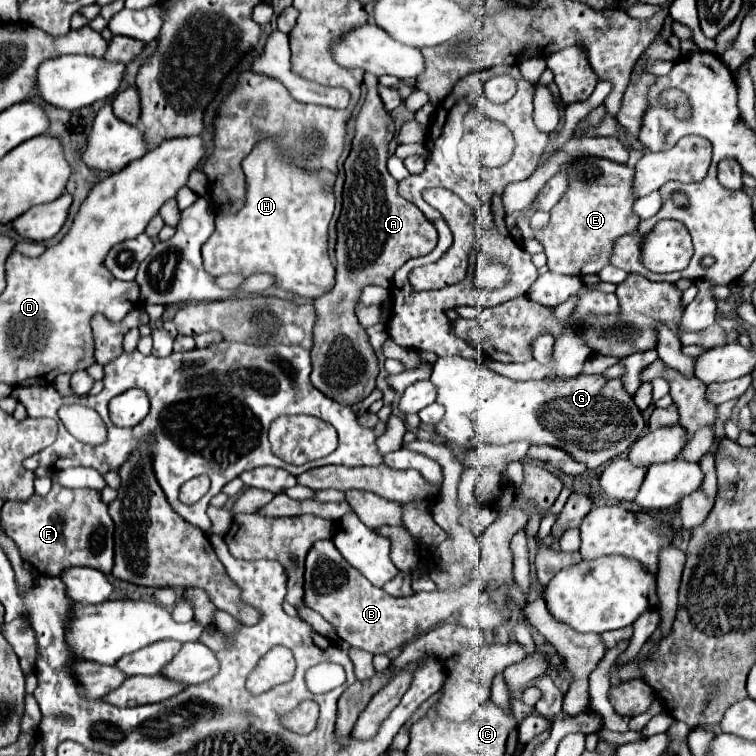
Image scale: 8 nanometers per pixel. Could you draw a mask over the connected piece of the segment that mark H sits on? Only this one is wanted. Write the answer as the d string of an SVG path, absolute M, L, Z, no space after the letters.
M262 140L258 146L246 156L242 162L248 192L246 192L246 204L238 214L230 216L216 216L216 230L208 238L208 242L202 246L202 260L204 270L210 276L220 274L242 274L250 276L256 272L272 274L276 280L280 280L280 288L300 296L316 300L332 290L334 284L334 266L328 256L328 222L334 212L334 196L332 196L332 184L334 176L330 172L318 172L310 174L300 170L298 166L292 166L278 150L278 144L272 140Z

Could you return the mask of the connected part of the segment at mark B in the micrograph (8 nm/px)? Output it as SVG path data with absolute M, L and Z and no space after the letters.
M316 540L306 556L306 606L320 612L330 624L334 624L344 642L370 654L388 654L422 632L438 626L442 620L468 604L468 594L470 588L456 592L436 588L436 592L414 592L406 598L388 596L382 588L372 586L358 570L354 570L336 550L332 540Z

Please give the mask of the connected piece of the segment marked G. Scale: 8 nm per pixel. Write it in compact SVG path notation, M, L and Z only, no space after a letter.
M462 356L438 358L432 368L432 384L436 388L436 402L446 408L444 418L434 426L434 432L444 438L444 444L456 446L458 460L464 460L464 454L486 446L486 444L510 444L524 440L528 444L548 444L568 452L576 462L582 462L588 470L596 470L606 464L620 452L628 450L644 430L642 412L636 408L632 396L624 390L620 378L606 380L604 376L580 374L568 380L510 380L478 360L468 360Z

